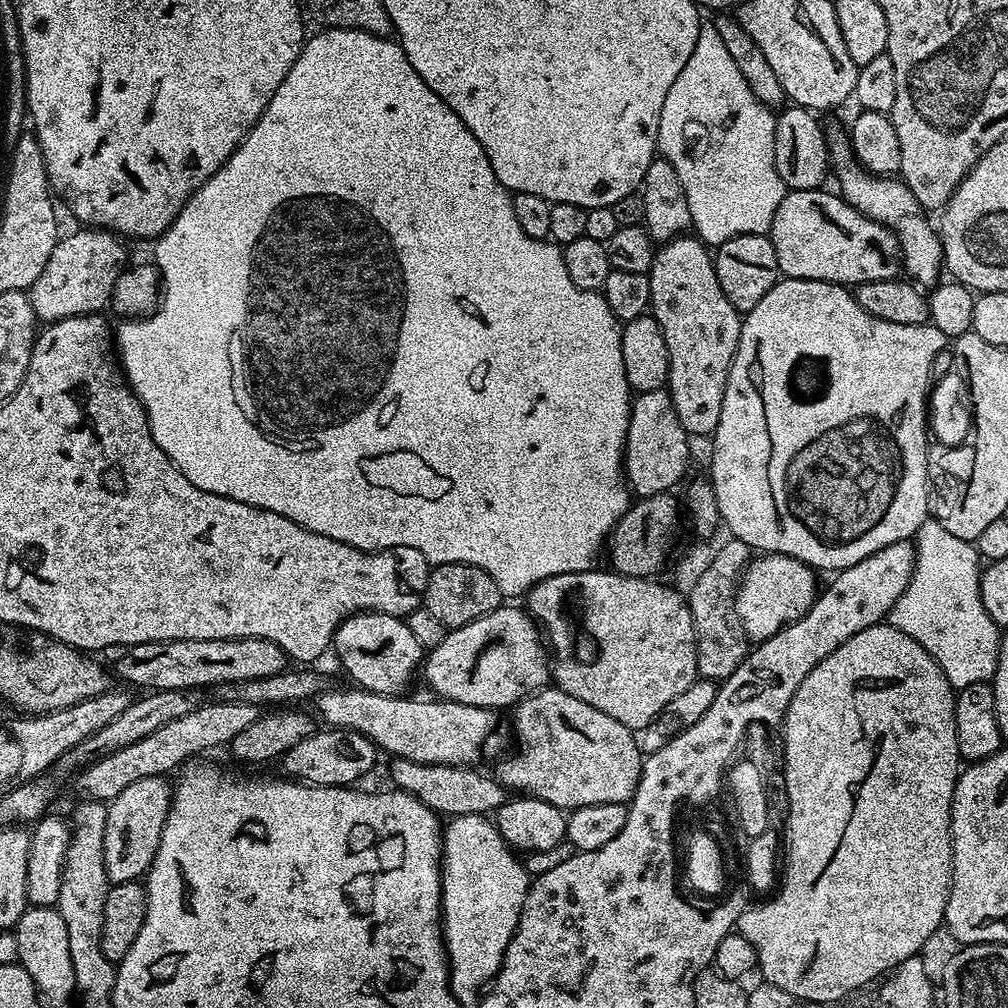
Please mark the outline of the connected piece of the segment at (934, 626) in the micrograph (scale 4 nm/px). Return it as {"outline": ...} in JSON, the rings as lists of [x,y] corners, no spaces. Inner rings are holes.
{"outline":[[[931,518],[925,520],[922,527],[917,530],[914,543],[916,560],[912,563],[912,577],[906,590],[902,590],[902,598],[894,602],[887,623],[902,630],[902,634],[910,634],[910,638],[914,638],[918,646],[927,650],[934,658],[934,662],[942,666],[942,674],[946,674],[953,689],[989,683],[998,666],[1002,628],[990,618],[982,602],[980,593],[982,557],[976,551],[975,543],[957,538],[955,534],[950,534],[950,530],[946,530],[946,526]]]}

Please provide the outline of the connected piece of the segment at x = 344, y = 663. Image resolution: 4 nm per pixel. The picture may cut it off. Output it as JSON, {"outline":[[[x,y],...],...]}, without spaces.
{"outline":[[[362,612],[347,616],[336,627],[334,652],[342,667],[348,671],[353,685],[380,696],[398,696],[409,691],[412,675],[425,659],[425,649],[411,633],[410,626],[398,616],[381,612]]]}

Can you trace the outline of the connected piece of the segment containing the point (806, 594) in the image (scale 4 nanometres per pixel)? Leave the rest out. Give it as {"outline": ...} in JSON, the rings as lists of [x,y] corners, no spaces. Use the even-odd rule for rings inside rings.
{"outline":[[[769,552],[749,559],[734,601],[734,615],[740,631],[749,641],[759,642],[778,634],[778,630],[790,622],[801,620],[816,601],[816,575],[818,572],[813,565],[804,564],[791,556]]]}

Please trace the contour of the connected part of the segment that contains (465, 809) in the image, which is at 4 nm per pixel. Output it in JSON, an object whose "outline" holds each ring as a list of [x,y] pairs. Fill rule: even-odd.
{"outline":[[[393,759],[392,763],[392,780],[397,789],[402,792],[408,792],[412,796],[418,797],[426,807],[434,812],[441,814],[443,817],[451,818],[453,816],[488,816],[494,814],[505,800],[509,799],[509,789],[505,788],[495,775],[488,774],[483,776],[482,773],[476,772],[472,766],[450,766],[449,764],[419,764],[410,760]]]}

